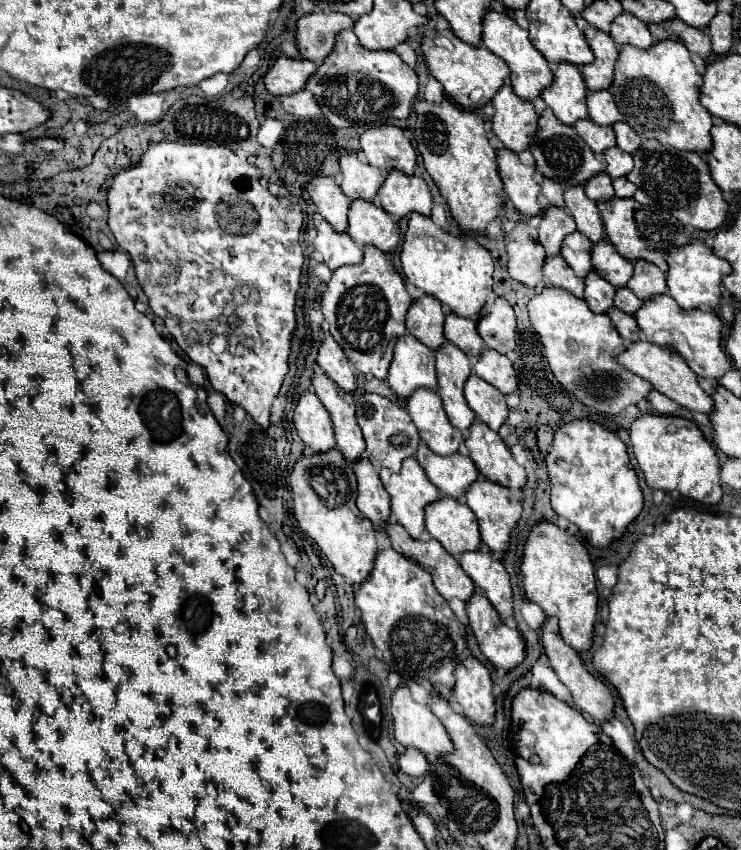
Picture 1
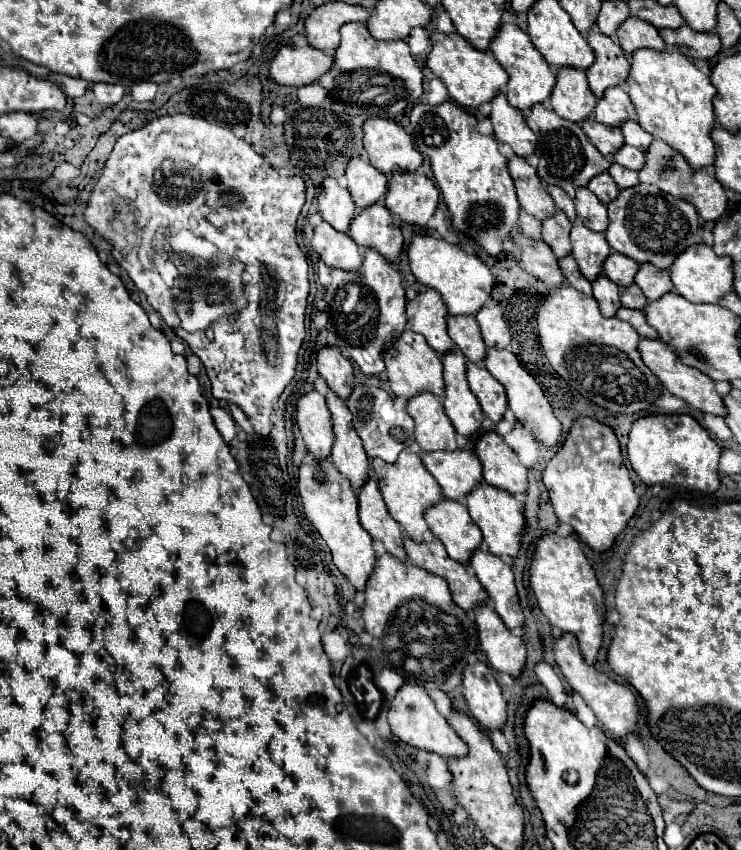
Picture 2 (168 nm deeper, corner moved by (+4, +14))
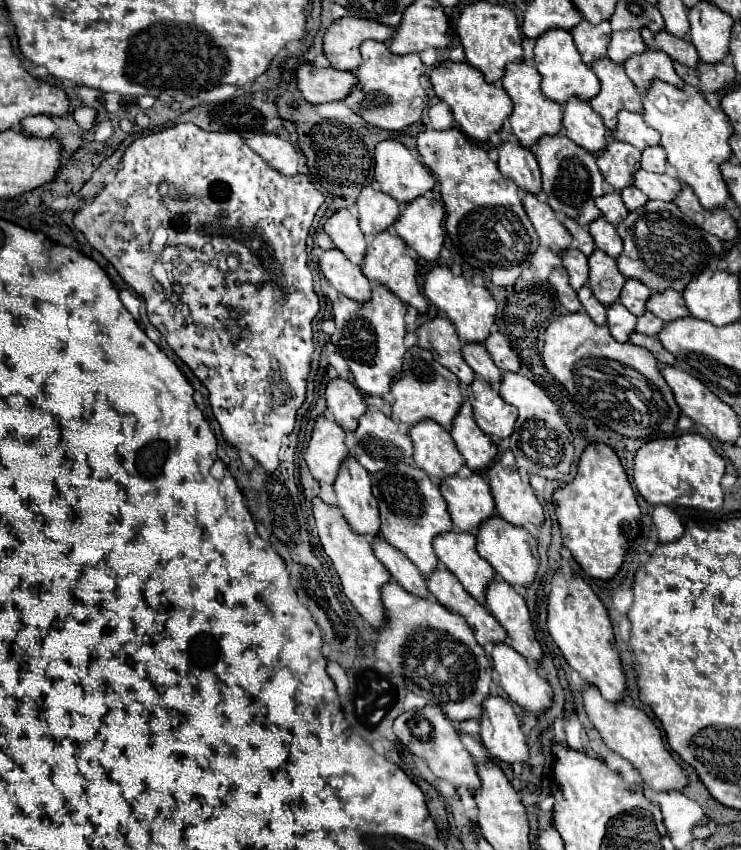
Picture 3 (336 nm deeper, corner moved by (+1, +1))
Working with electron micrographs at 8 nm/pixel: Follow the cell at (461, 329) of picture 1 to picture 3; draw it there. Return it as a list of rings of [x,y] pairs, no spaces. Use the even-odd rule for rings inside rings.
[[[465,343],[461,351],[463,351],[465,363],[475,371],[475,375],[483,377],[487,383],[493,383],[493,385],[499,383],[501,371],[491,361],[491,355],[487,353],[483,343]]]

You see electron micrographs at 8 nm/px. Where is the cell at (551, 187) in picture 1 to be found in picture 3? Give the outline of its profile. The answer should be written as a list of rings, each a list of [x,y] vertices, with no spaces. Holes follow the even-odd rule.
[[[565,217],[563,225],[565,225],[565,229],[571,233],[573,241],[577,243],[575,247],[577,247],[581,253],[585,253],[585,255],[591,255],[591,253],[595,251],[593,239],[591,239],[591,235],[589,235],[589,231],[587,231],[585,227],[581,227],[581,225],[579,225],[575,219],[571,219],[571,217]]]

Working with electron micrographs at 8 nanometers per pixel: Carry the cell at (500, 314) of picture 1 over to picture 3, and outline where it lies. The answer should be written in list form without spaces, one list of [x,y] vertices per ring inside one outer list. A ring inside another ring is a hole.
[[[491,333],[485,341],[485,347],[493,359],[493,363],[505,371],[519,371],[519,357],[513,353],[507,337],[503,333]]]

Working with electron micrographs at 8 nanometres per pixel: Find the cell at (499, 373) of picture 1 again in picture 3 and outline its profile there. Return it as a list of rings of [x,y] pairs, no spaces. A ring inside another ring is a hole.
[[[507,371],[501,377],[499,395],[505,403],[511,403],[519,409],[519,417],[515,421],[515,429],[509,437],[509,449],[517,459],[517,467],[525,469],[527,473],[537,473],[547,479],[563,477],[571,471],[573,465],[573,435],[567,423],[561,419],[555,403],[545,395],[541,387],[537,387],[531,379],[523,377],[521,373]]]

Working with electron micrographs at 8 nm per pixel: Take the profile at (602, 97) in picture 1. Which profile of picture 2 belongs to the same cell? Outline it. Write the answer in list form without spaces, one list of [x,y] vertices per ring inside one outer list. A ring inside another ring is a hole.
[[[614,86],[606,90],[602,100],[598,100],[594,118],[608,126],[620,126],[622,122],[636,120],[636,110],[632,108],[632,100],[628,100],[626,90],[620,86]]]

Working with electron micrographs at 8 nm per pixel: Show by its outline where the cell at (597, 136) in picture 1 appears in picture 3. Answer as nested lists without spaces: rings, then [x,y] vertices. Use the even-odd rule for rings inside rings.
[[[609,141],[603,153],[597,155],[597,165],[605,177],[605,181],[621,191],[627,185],[633,185],[633,171],[639,165],[641,151],[619,141]]]

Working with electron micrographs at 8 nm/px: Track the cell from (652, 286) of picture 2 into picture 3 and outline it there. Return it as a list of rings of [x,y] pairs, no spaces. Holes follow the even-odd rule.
[[[665,289],[663,293],[653,293],[647,301],[647,309],[663,321],[671,321],[671,319],[689,315],[687,307],[683,305],[681,293],[675,289]]]

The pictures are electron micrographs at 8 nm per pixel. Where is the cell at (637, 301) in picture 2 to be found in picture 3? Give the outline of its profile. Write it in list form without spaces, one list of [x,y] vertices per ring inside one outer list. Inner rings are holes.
[[[645,311],[645,313],[637,319],[635,331],[647,333],[647,335],[651,335],[651,337],[657,337],[657,333],[659,333],[659,329],[663,329],[663,325],[665,325],[665,323],[663,323],[659,317],[655,317],[651,311]]]

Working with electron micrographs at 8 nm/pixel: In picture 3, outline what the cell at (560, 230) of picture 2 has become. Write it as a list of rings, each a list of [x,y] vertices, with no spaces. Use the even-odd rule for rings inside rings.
[[[569,247],[561,253],[561,261],[563,261],[563,267],[567,269],[569,273],[569,283],[571,287],[577,291],[581,289],[585,283],[587,283],[587,277],[589,277],[589,269],[587,269],[587,257],[575,249],[575,247]]]

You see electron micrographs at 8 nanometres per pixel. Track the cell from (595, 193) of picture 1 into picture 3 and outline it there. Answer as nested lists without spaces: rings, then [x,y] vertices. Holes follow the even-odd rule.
[[[615,191],[597,197],[597,199],[595,199],[595,205],[597,205],[597,209],[601,211],[601,215],[603,215],[609,223],[613,223],[613,225],[617,225],[619,221],[623,221],[623,217],[627,217],[627,207],[623,205],[621,195],[615,193]]]

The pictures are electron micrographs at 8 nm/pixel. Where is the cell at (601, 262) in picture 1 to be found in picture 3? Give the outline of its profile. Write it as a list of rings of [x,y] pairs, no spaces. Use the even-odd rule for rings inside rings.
[[[627,279],[623,289],[621,289],[619,303],[623,303],[633,315],[639,317],[639,313],[645,311],[645,301],[649,295],[651,295],[651,291],[645,285],[641,285],[641,281]]]

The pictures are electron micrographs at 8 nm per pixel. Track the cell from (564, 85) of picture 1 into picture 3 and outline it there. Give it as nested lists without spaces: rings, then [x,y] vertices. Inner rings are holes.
[[[573,95],[563,109],[565,135],[589,153],[599,153],[607,145],[607,129],[601,117],[591,109],[589,101],[581,101]]]

